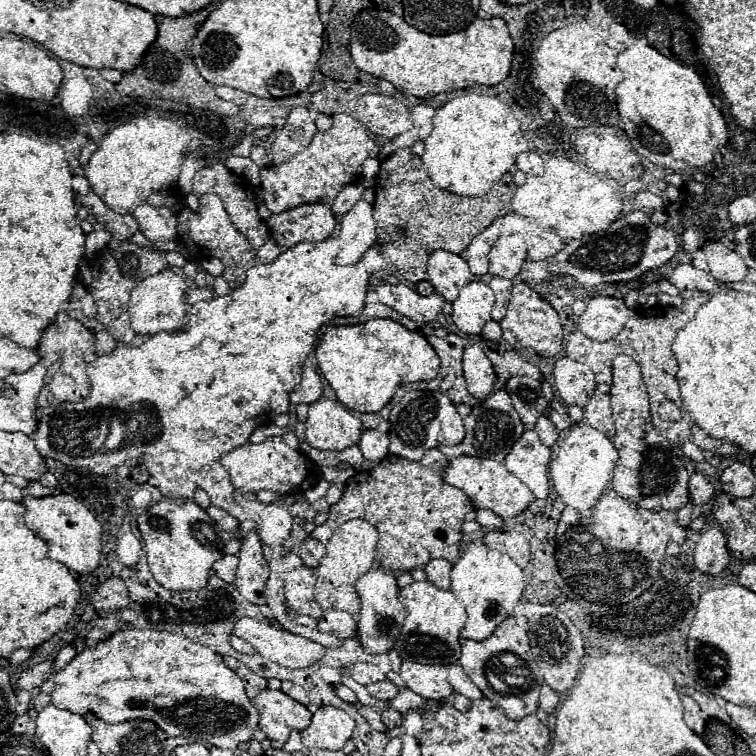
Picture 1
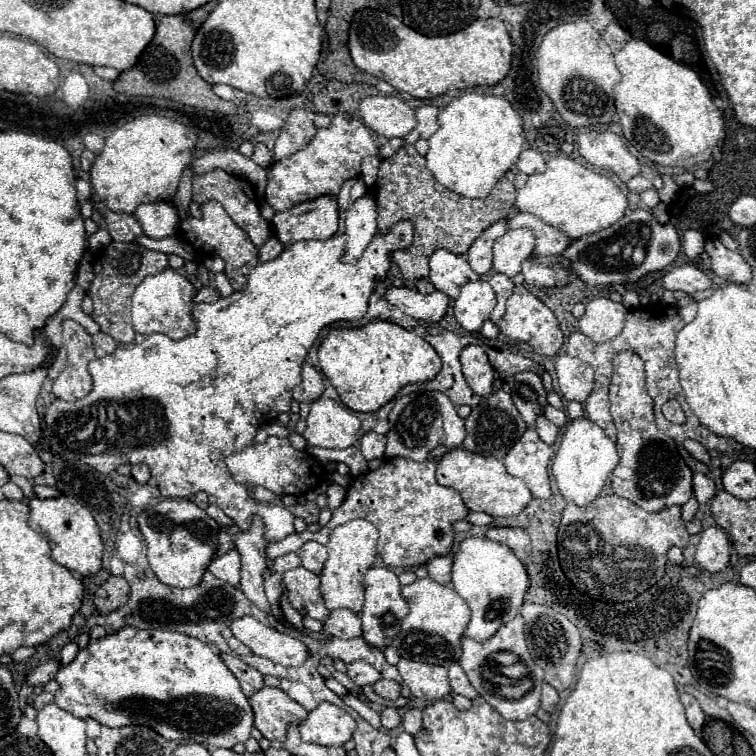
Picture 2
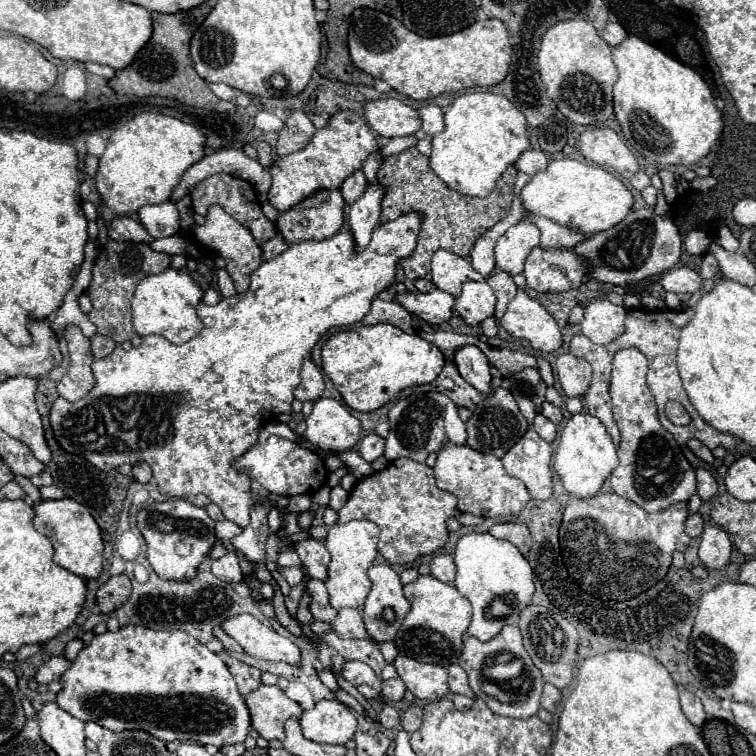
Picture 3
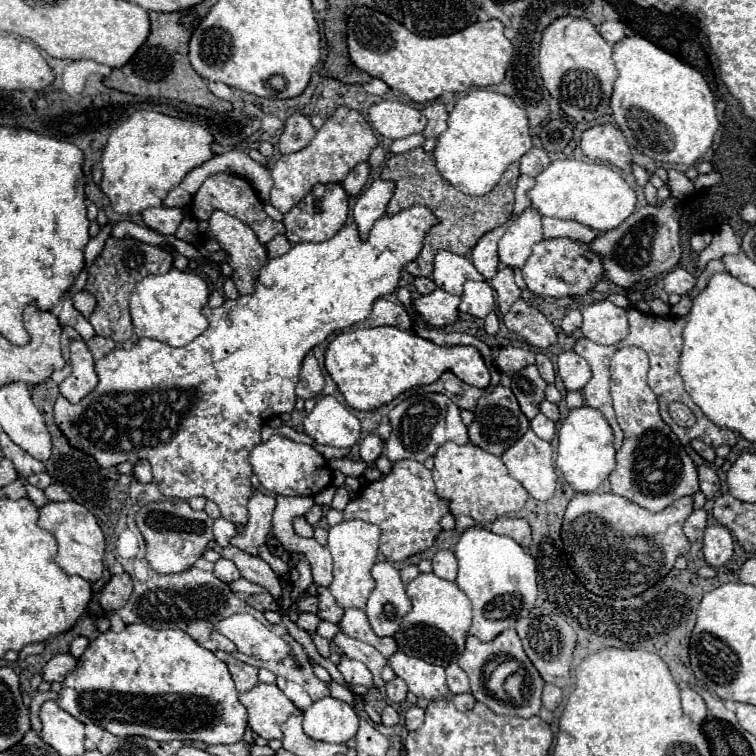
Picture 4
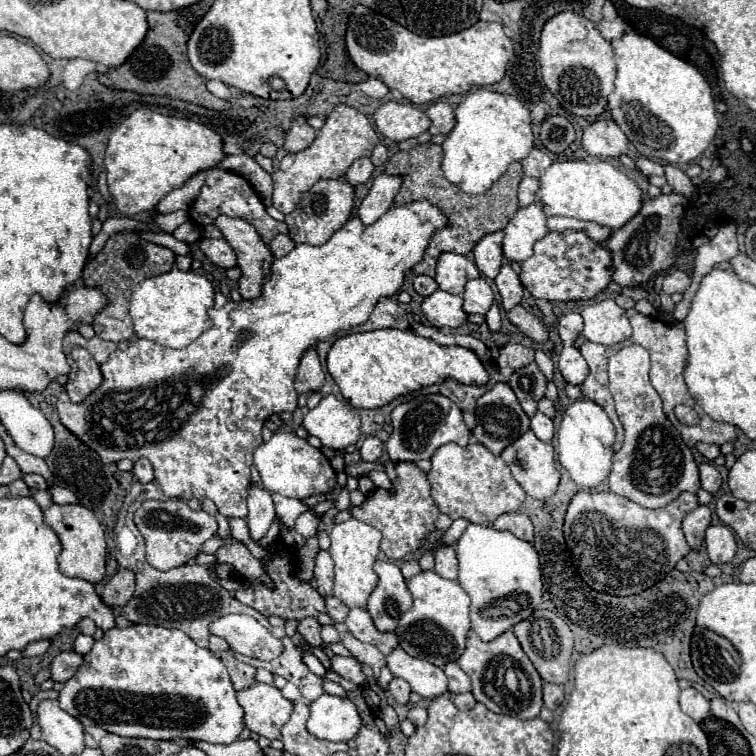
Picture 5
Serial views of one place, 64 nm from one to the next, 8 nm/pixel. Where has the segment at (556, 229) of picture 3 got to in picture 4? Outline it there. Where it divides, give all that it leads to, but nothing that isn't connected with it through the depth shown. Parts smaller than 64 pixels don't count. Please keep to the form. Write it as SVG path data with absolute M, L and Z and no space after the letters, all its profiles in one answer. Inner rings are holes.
M546 216L542 218L542 230L544 230L544 240L570 238L580 244L588 244L598 236L598 232L574 220L558 220L558 218L546 218Z

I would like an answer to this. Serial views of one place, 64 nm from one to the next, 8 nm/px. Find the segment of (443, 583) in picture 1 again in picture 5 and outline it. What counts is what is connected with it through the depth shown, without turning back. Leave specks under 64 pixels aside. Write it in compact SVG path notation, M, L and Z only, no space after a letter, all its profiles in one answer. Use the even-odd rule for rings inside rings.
M452 546L438 548L434 554L434 560L436 560L436 566L434 566L436 574L440 574L442 578L448 578L448 580L458 578L458 558L456 558L456 552Z

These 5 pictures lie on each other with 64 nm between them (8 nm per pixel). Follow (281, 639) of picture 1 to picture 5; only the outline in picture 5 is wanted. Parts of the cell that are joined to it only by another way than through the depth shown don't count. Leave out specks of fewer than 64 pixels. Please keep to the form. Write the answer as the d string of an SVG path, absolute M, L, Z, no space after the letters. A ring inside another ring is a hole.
M246 614L222 616L210 624L210 632L222 636L234 652L258 660L274 660L284 650L284 644L278 638Z

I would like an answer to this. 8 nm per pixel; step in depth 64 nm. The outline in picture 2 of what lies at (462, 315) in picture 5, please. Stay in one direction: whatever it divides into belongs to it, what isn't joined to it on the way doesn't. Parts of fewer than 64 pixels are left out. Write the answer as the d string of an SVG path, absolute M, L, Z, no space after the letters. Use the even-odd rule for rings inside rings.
M406 286L390 288L386 292L386 300L404 314L424 322L440 322L446 316L450 304L450 298L440 290L432 294L422 294L418 290L408 290Z

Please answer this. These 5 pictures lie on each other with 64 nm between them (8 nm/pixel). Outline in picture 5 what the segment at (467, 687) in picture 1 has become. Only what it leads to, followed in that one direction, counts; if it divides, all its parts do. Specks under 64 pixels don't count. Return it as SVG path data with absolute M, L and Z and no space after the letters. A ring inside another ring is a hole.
M454 662L446 664L444 672L448 676L448 690L452 694L462 694L462 692L470 690L470 680L468 680L468 676L462 672L462 668L458 664L454 664Z

